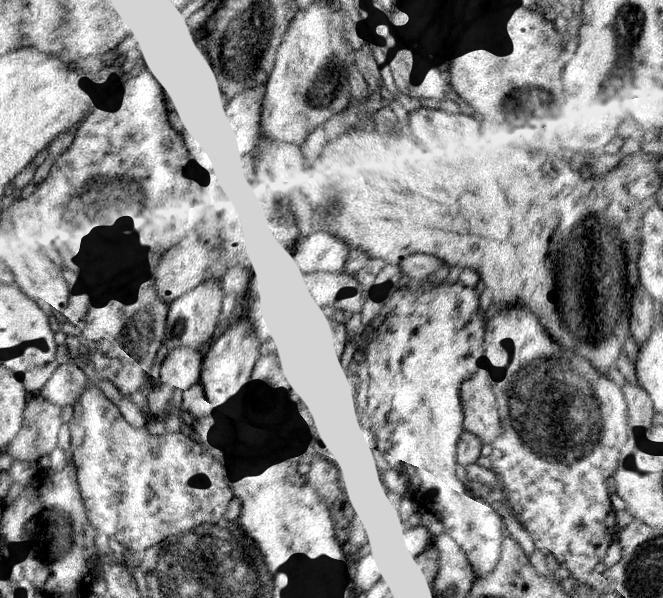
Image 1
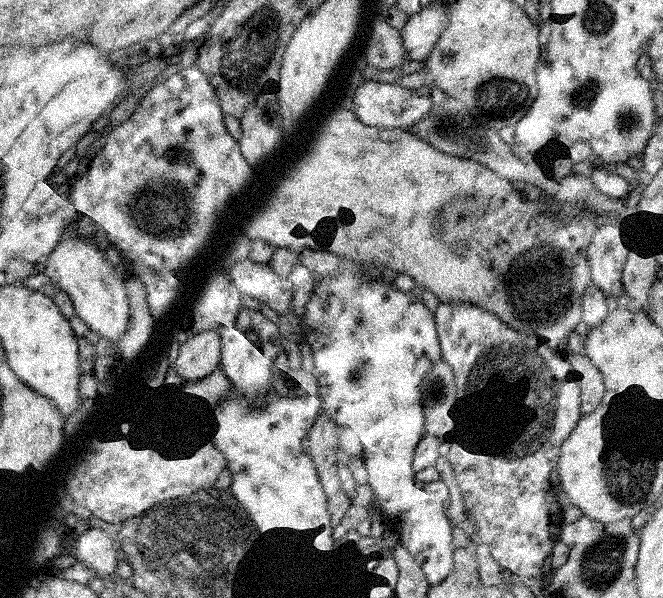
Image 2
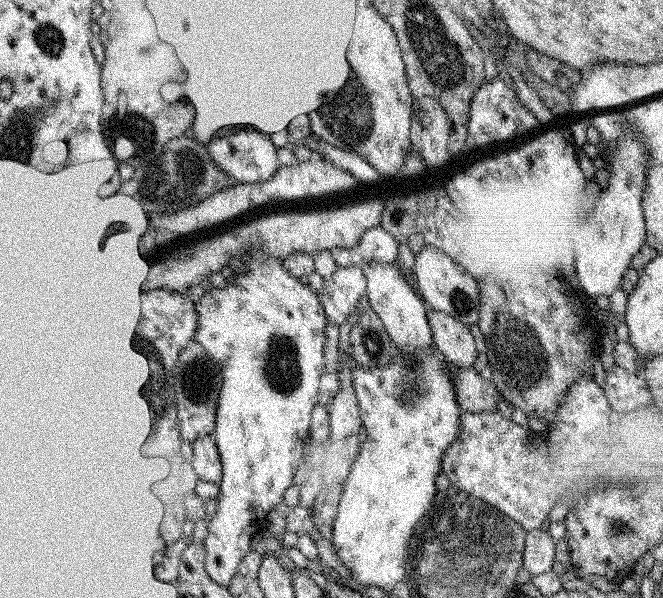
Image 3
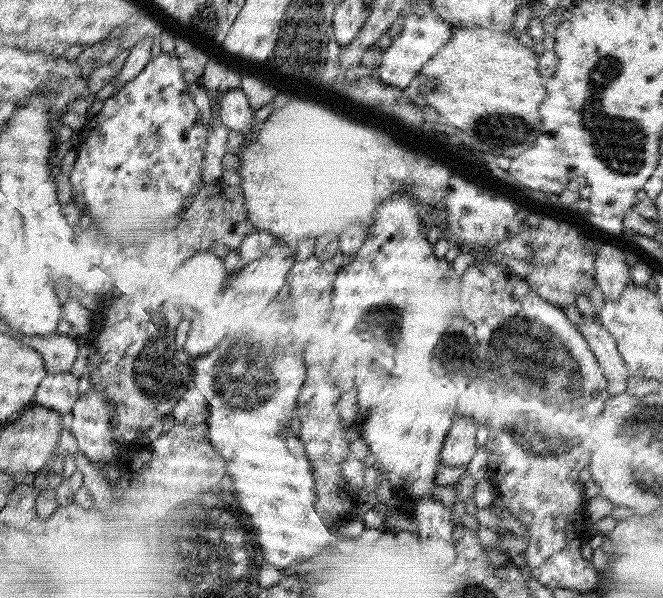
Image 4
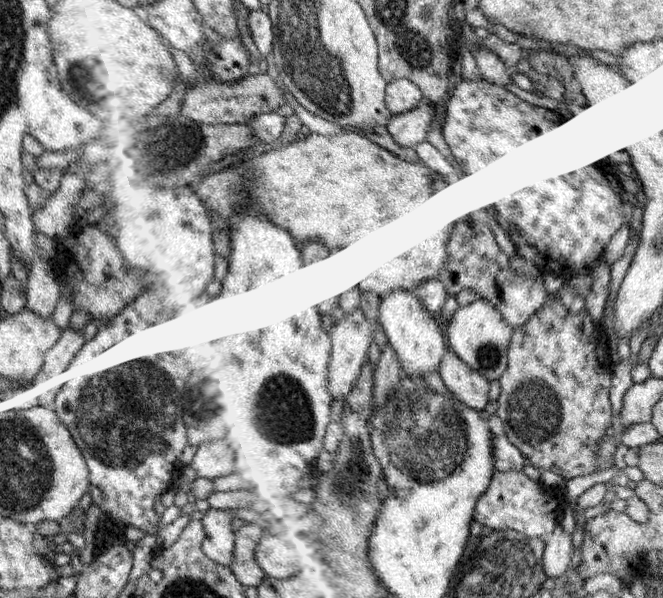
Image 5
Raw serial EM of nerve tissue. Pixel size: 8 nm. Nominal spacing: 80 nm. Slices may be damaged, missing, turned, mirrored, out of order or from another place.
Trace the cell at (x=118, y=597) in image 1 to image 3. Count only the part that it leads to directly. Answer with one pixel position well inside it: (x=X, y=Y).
(x=539, y=553)

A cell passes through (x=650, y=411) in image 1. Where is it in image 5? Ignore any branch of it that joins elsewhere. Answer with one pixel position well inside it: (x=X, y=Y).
(x=55, y=362)

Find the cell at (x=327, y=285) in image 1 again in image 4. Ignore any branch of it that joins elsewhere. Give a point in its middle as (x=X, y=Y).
(x=314, y=283)

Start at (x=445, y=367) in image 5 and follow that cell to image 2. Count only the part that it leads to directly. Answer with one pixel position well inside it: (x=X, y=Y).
(x=198, y=358)

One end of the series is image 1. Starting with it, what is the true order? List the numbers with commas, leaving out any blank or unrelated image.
1, 2, 3, 4, 5

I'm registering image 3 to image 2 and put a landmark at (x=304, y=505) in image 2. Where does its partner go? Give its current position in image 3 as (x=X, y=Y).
(x=358, y=505)

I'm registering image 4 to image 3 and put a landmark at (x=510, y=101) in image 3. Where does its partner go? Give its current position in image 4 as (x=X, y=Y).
(x=150, y=67)

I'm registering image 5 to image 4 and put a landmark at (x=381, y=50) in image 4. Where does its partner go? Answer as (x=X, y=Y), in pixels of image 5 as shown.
(x=223, y=52)

